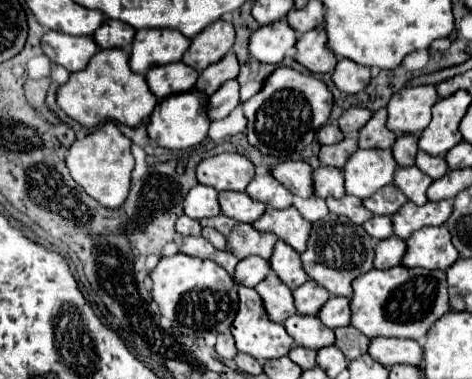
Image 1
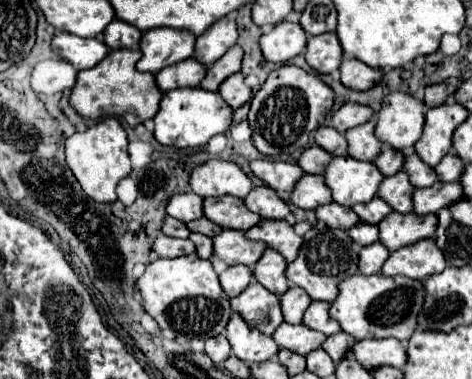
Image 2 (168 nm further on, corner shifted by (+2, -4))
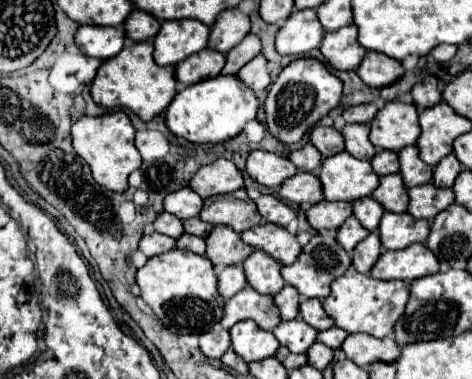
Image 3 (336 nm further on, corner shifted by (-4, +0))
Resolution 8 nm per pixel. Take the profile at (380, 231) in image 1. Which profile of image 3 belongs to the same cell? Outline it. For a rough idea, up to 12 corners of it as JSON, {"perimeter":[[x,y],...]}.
{"perimeter":[[355,217],[339,227],[337,241],[353,251],[369,231]]}

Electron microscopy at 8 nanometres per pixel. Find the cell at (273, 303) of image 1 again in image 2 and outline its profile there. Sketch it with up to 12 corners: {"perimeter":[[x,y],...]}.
{"perimeter":[[251,281],[231,299],[251,327],[271,335],[283,323],[279,297]]}

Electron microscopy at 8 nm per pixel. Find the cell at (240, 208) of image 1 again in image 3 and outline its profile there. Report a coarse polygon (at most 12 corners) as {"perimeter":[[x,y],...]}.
{"perimeter":[[243,189],[207,199],[199,217],[237,233],[263,221]]}

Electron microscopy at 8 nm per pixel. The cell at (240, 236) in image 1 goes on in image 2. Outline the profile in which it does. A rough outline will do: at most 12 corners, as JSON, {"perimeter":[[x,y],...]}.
{"perimeter":[[241,231],[211,237],[213,257],[227,265],[259,261],[265,245]]}

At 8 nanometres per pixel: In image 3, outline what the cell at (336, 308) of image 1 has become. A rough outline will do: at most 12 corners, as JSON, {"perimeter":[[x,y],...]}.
{"perimeter":[[319,299],[301,301],[303,321],[317,331],[331,329],[327,317]]}

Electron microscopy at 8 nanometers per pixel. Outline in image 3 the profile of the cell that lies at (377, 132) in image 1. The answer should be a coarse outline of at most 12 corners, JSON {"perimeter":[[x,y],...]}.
{"perimeter":[[369,123],[345,125],[345,149],[357,159],[371,159],[377,149],[369,141]]}

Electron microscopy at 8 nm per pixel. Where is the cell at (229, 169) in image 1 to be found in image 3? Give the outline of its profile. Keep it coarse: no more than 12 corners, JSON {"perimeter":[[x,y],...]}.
{"perimeter":[[229,159],[201,167],[189,187],[203,199],[245,187]]}

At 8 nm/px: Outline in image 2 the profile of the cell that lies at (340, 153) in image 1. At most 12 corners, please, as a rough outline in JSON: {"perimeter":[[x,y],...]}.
{"perimeter":[[313,145],[303,149],[297,165],[303,173],[323,173],[331,155]]}

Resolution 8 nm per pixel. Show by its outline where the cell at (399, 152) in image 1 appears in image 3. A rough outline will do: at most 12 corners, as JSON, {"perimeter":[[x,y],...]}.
{"perimeter":[[379,151],[371,165],[377,175],[399,173],[395,151]]}

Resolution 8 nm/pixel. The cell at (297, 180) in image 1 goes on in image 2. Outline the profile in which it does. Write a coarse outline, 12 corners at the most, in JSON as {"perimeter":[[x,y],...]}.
{"perimeter":[[251,161],[255,177],[289,195],[301,177],[295,163]]}

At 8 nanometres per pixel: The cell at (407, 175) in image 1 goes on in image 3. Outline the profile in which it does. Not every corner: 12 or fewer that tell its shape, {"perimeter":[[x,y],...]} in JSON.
{"perimeter":[[399,173],[381,177],[373,197],[387,211],[409,205]]}

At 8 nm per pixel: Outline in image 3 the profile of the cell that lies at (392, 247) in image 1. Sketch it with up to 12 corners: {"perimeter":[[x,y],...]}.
{"perimeter":[[377,229],[353,249],[353,267],[369,275],[383,251]]}

